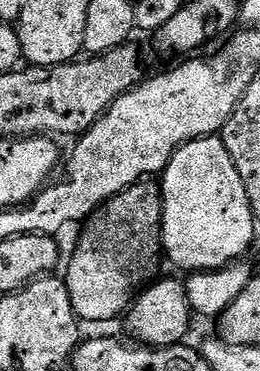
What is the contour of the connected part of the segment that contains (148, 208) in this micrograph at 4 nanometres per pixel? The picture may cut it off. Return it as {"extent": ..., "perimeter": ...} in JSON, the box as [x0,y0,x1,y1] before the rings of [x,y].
{"extent":[65,180,163,323],"perimeter":[[[141,180],[125,192],[113,196],[102,210],[96,210],[87,219],[82,230],[83,235],[71,254],[71,263],[67,266],[67,274],[65,273],[75,317],[84,323],[111,322],[130,307],[136,291],[156,277],[155,269],[158,268],[159,258],[161,262],[163,254],[163,191],[160,183],[155,180]]]}

